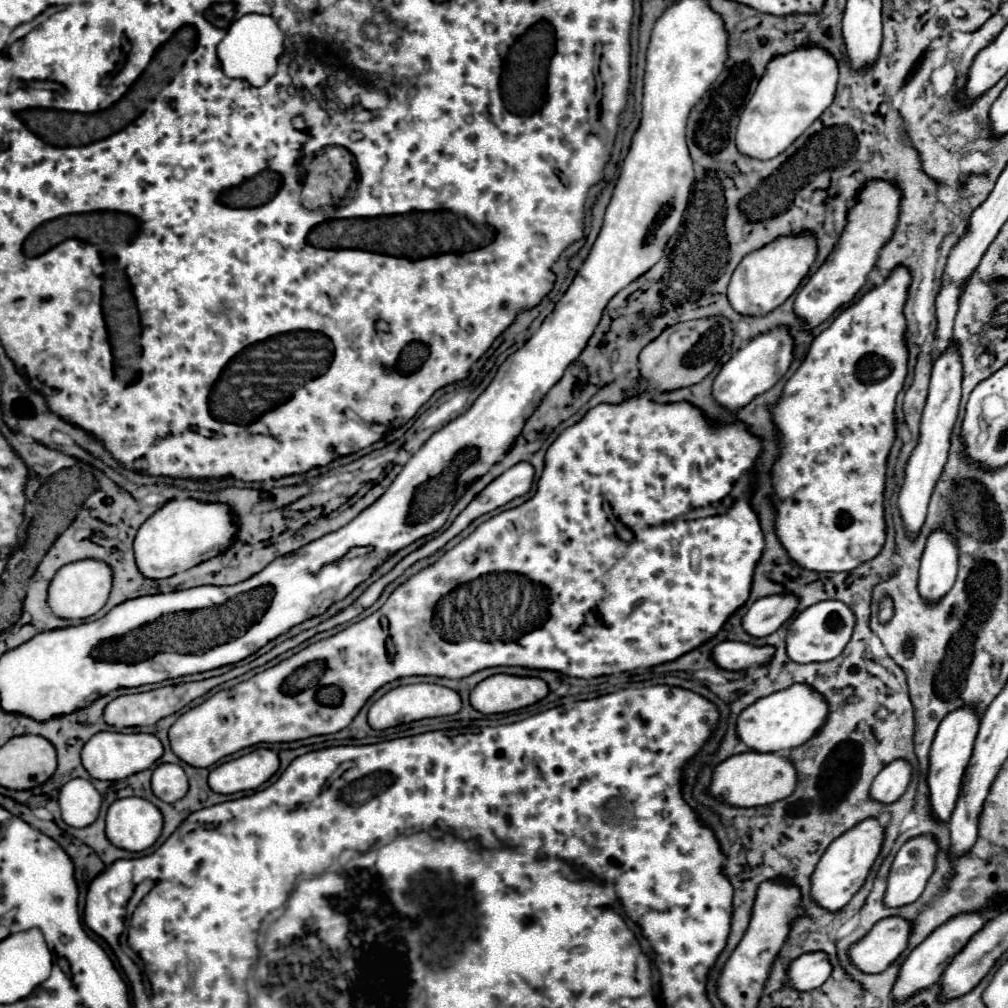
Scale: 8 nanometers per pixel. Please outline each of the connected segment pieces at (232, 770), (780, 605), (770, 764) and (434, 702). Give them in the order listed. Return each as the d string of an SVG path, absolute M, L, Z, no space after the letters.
M258 748L216 766L208 776L208 784L218 794L254 790L262 786L278 770L278 766L278 754L274 750Z
M788 594L788 596L766 596L764 600L756 600L756 602L750 606L748 614L746 614L744 620L742 620L742 626L744 626L744 630L746 630L750 636L764 638L764 636L776 632L794 612L796 612L796 596L792 596L792 594Z
M744 752L744 754L730 756L728 760L716 766L710 792L714 796L720 796L724 802L732 806L748 808L748 806L764 806L776 800L784 800L794 792L794 788L796 788L796 768L790 760L772 752L766 752L766 754Z
M410 684L410 686L398 686L392 688L388 694L384 694L380 700L372 704L368 710L368 724L376 730L392 728L404 722L414 722L422 718L434 718L434 716L450 716L456 714L462 708L460 696L456 690L436 684Z

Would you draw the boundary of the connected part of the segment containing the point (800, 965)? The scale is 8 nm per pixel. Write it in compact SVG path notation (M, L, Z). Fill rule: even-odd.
M808 952L796 958L788 970L788 982L792 988L806 992L820 988L832 974L832 964L824 952Z

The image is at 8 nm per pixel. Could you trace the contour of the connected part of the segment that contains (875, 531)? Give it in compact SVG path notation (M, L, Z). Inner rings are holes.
M898 264L894 270L892 270L892 276L888 276L888 280L884 280L884 284L880 284L880 286L876 286L876 288L872 288L870 292L866 292L858 302L854 302L852 306L848 306L846 310L842 310L840 314L838 314L838 318L820 334L820 336L816 336L814 338L814 342L812 342L812 346L810 346L810 350L808 350L808 354L806 354L806 358L804 358L804 362L800 364L800 368L796 370L796 374L786 382L786 386L784 386L784 392L782 392L782 398L780 398L780 402L774 406L774 422L776 422L776 428L778 428L778 432L780 432L780 446L782 446L782 452L780 452L780 458L778 458L778 462L774 464L774 502L776 502L776 506L778 506L778 518L776 518L776 534L778 534L778 538L780 538L780 542L784 544L784 548L786 548L786 552L788 552L788 556L796 562L796 564L800 564L802 568L808 568L808 570L814 570L814 572L846 572L846 570L852 570L852 568L858 568L860 564L864 564L864 562L868 562L868 560L872 560L872 558L876 558L878 554L880 554L880 550L884 548L884 542L886 542L886 520L884 520L884 488L886 488L886 462L888 462L888 454L890 454L890 450L892 450L892 444L894 444L894 440L896 440L896 414L894 414L894 408L896 408L896 396L900 394L900 390L904 388L904 380L906 380L906 374L908 374L908 348L904 348L904 344L906 344L906 316L904 316L904 300L908 300L908 288L910 288L910 284L912 284L912 274L910 274L910 268L906 268L904 264Z

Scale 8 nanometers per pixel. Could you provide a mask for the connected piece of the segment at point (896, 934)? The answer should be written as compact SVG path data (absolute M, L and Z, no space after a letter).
M902 916L884 918L850 948L850 958L862 972L884 972L908 948L910 934L912 924Z

